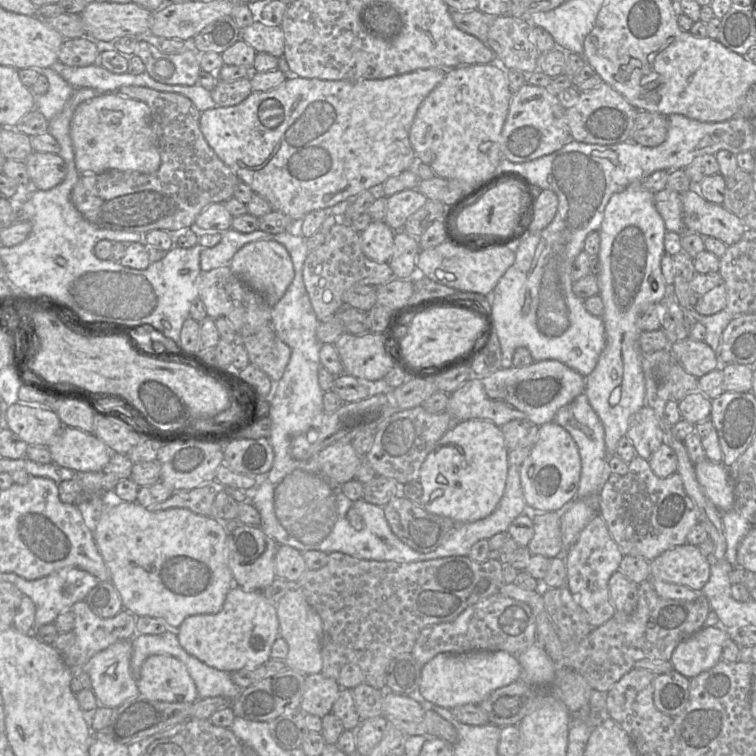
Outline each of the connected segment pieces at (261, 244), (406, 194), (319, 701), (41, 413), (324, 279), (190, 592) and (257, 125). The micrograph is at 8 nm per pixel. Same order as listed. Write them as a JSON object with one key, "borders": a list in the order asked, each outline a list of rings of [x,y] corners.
{"borders":[[[[269,240],[252,241],[241,247],[230,261],[230,269],[271,307],[283,297],[294,278],[293,263],[288,251],[282,244]]],[[[407,189],[387,197],[384,221],[396,232],[403,230],[410,215],[424,206],[429,199],[416,189]]],[[[321,672],[309,674],[305,678],[300,709],[305,714],[323,718],[331,713],[340,690],[341,687],[334,679],[324,676]]],[[[17,402],[6,410],[7,426],[28,445],[48,446],[63,427],[51,409]]],[[[340,220],[326,235],[323,244],[309,251],[303,264],[303,282],[318,321],[328,320],[343,305],[343,294],[354,285],[381,286],[393,278],[388,263],[368,259],[361,248],[361,232]]],[[[113,492],[93,532],[123,608],[137,617],[161,618],[170,629],[178,629],[189,616],[216,614],[222,610],[226,595],[234,585],[227,560],[227,535],[223,523],[213,517],[196,514],[187,508],[151,512],[137,502],[113,499]]],[[[419,69],[385,79],[367,79],[361,81],[321,80],[289,75],[278,87],[268,91],[252,91],[242,102],[234,106],[214,107],[201,112],[200,130],[219,159],[227,165],[256,194],[265,198],[273,210],[282,212],[299,223],[313,210],[331,208],[349,197],[356,197],[365,190],[378,190],[391,176],[407,169],[414,169],[417,156],[411,146],[409,133],[416,113],[428,94],[444,79],[448,70]]]]}

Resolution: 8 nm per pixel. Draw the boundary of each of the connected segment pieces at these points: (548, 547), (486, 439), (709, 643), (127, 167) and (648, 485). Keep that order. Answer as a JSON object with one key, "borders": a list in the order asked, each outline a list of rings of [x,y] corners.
{"borders":[[[[547,511],[537,514],[532,519],[534,535],[527,547],[530,553],[547,558],[563,555],[563,545],[560,532],[560,514]]],[[[483,419],[461,421],[448,429],[421,465],[421,504],[427,512],[469,523],[487,517],[499,503],[508,474],[508,448],[501,427]]],[[[704,626],[674,649],[670,662],[674,670],[691,679],[709,670],[721,659],[722,649],[730,638],[722,626]]],[[[106,92],[84,101],[74,111],[70,136],[75,165],[80,175],[112,169],[151,174],[161,165],[157,136],[152,128],[151,110],[140,100]]],[[[637,455],[628,463],[628,471],[625,475],[611,473],[601,489],[598,499],[599,514],[604,519],[609,533],[619,546],[621,553],[640,556],[647,561],[652,561],[664,551],[686,543],[688,532],[698,523],[697,509],[686,494],[679,473],[675,472],[666,478],[660,478],[652,471],[648,460]]]]}

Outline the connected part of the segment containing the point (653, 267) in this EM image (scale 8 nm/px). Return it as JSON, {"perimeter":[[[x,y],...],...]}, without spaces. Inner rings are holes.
{"perimeter":[[[642,182],[611,196],[599,230],[601,271],[597,275],[604,303],[606,345],[596,367],[585,378],[585,394],[604,426],[607,462],[616,454],[619,440],[627,434],[631,418],[646,405],[638,318],[648,305],[659,304],[670,292],[661,270],[666,232],[654,204],[654,193],[643,187]]]}

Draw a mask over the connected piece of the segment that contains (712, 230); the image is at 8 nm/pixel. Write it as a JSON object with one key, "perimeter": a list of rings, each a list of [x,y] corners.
{"perimeter":[[[697,188],[682,193],[681,200],[686,232],[712,236],[730,246],[738,242],[747,229],[741,218],[722,204],[704,199]]]}

